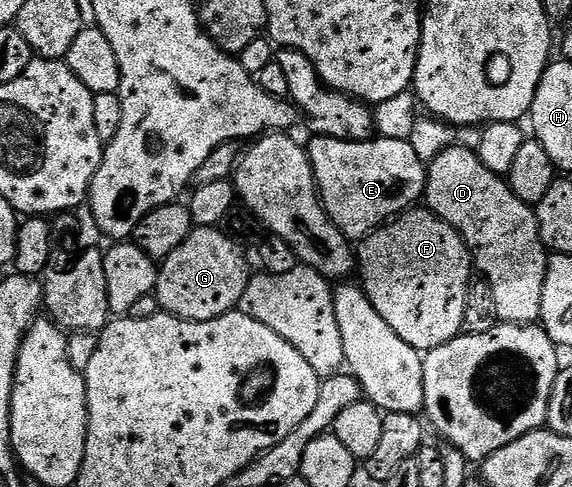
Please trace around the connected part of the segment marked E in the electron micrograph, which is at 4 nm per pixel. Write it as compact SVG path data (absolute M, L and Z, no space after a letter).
M316 136L311 139L312 143L307 143L306 149L308 152L308 159L312 161L312 171L316 177L316 188L320 196L321 202L324 204L324 211L330 216L333 224L340 227L340 231L344 233L349 240L363 240L369 234L380 229L381 226L393 221L397 216L413 209L417 205L416 202L425 197L428 188L428 171L426 164L418 156L418 152L414 152L414 148L409 142L402 140L390 140L389 138L377 137L375 140L366 142L348 142L345 138L325 138L323 136Z

